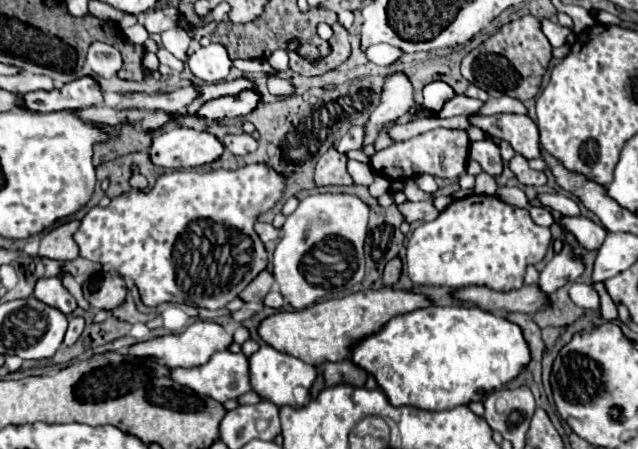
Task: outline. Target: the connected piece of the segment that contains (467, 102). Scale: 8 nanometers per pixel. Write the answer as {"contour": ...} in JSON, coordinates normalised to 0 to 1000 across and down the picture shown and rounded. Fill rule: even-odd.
{"contour":[[[713,212],[707,225],[701,225],[694,234],[694,243],[688,243],[688,261],[713,261],[713,256],[726,256],[726,252],[745,252],[754,238],[751,220],[735,220],[729,212]]]}

